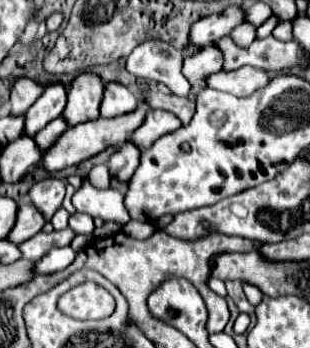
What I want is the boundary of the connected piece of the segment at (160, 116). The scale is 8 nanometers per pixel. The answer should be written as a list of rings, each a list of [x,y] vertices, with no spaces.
[[[149,110],[149,116],[145,118],[145,122],[129,136],[129,140],[133,144],[137,144],[139,150],[149,148],[157,138],[161,138],[163,134],[169,134],[173,130],[181,128],[181,120],[165,110]]]

